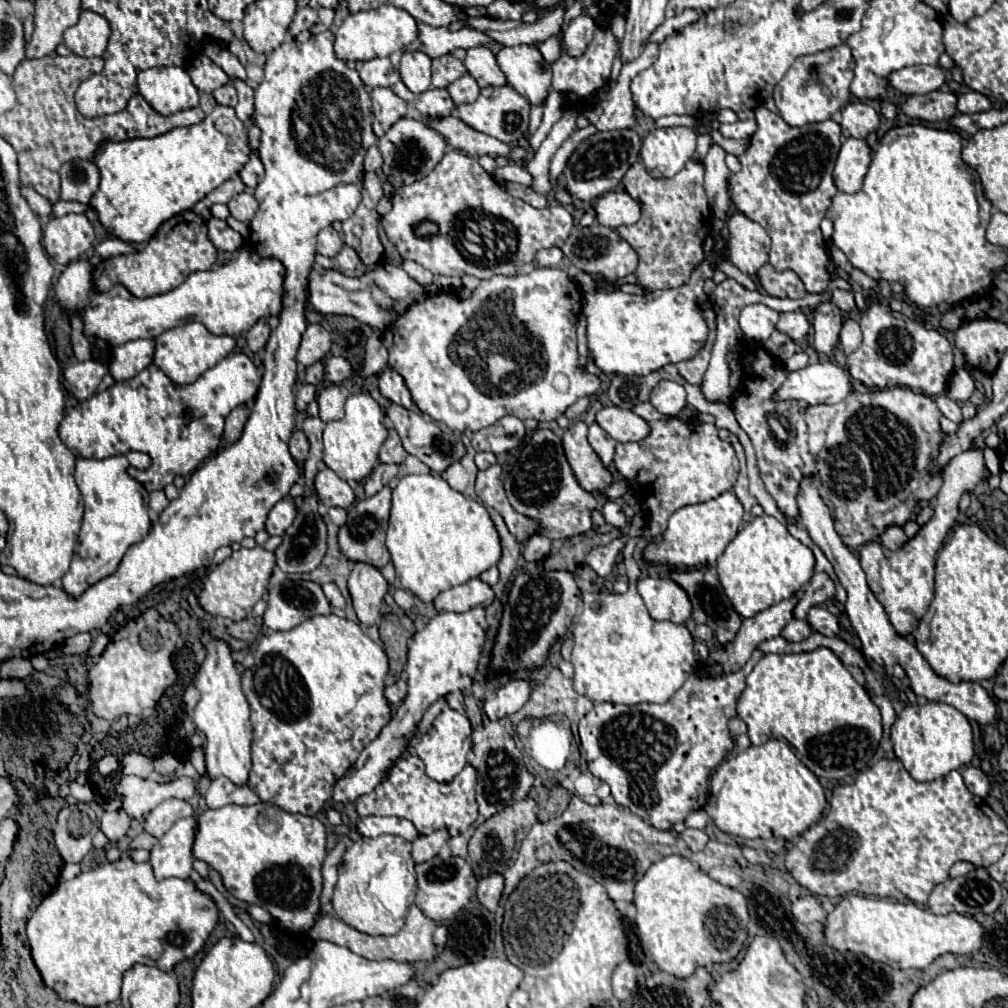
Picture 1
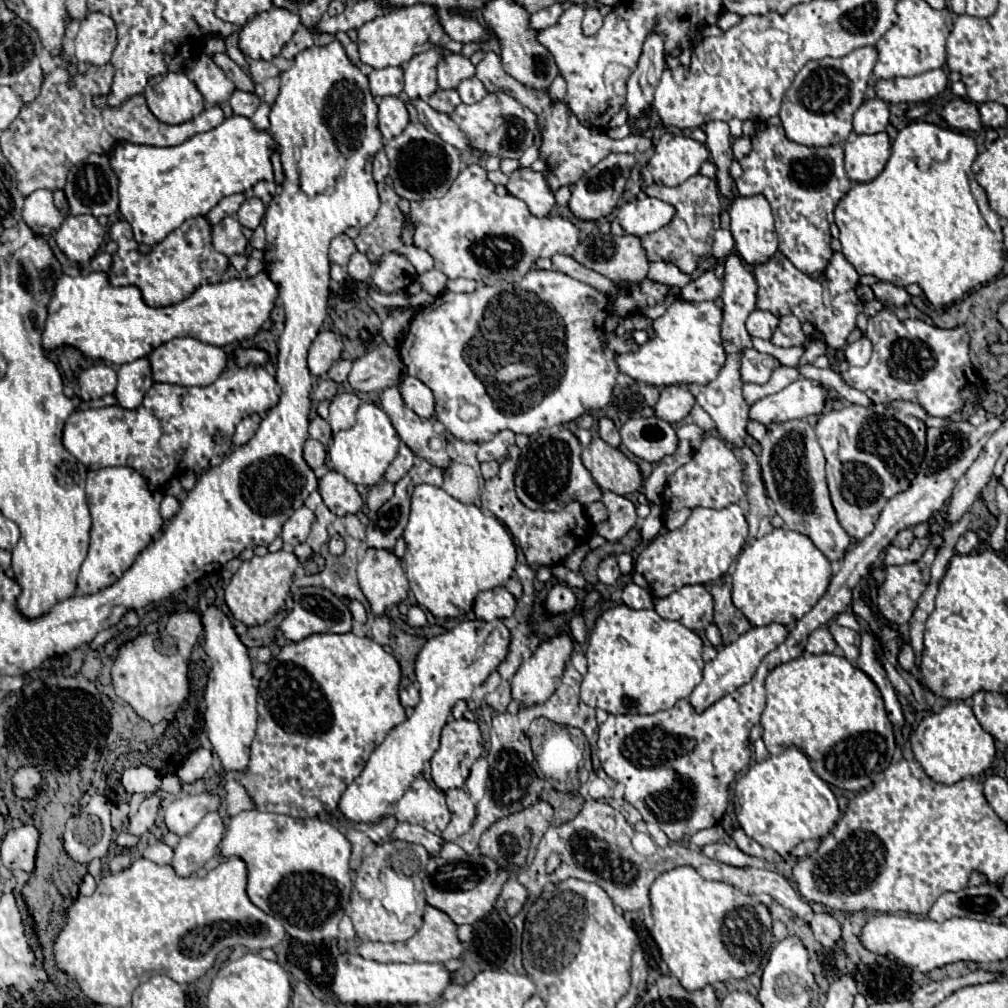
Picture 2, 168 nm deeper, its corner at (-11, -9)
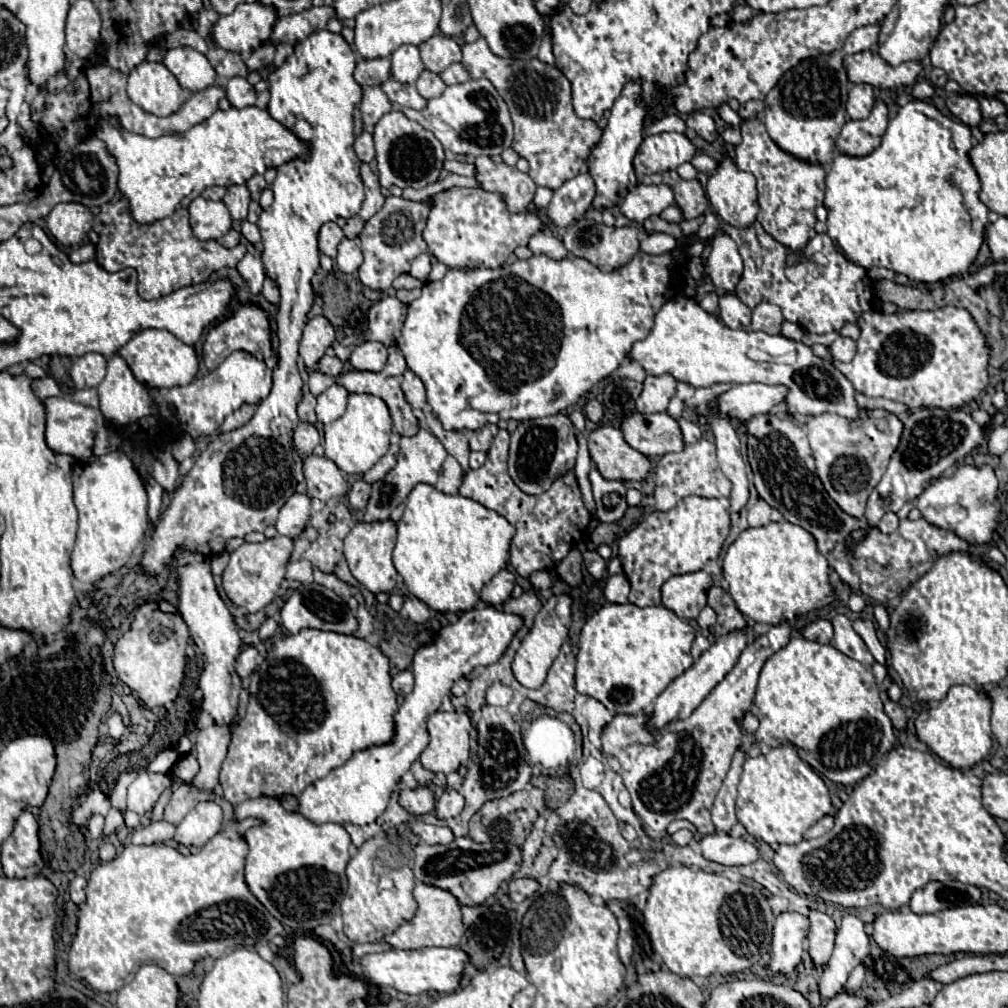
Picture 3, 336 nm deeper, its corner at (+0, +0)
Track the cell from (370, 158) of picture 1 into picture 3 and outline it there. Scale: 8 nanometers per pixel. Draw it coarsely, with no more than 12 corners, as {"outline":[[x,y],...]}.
{"outline":[[371,133],[357,135],[353,147],[361,161],[375,159]]}

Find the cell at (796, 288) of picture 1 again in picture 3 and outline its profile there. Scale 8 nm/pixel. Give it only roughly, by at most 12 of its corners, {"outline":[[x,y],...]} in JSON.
{"outline":[[723,225],[743,257],[735,295],[809,333],[871,310],[867,271],[825,233],[801,255]]}

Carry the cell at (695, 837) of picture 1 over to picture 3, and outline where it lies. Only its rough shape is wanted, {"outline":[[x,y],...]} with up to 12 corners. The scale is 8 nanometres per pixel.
{"outline":[[727,833],[705,835],[703,857],[721,865],[749,865],[759,851]]}

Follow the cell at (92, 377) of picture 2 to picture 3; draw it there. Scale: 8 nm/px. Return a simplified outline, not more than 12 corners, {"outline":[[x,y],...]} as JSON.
{"outline":[[85,353],[73,359],[77,389],[97,387],[105,377],[105,357]]}

